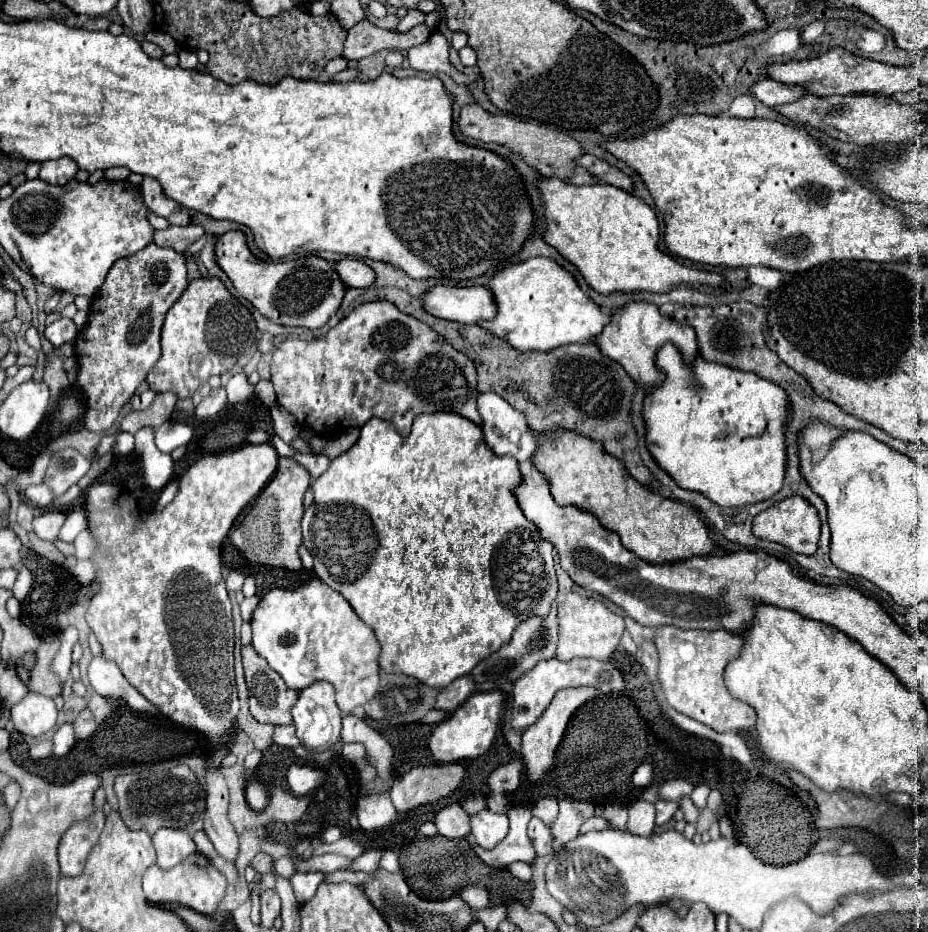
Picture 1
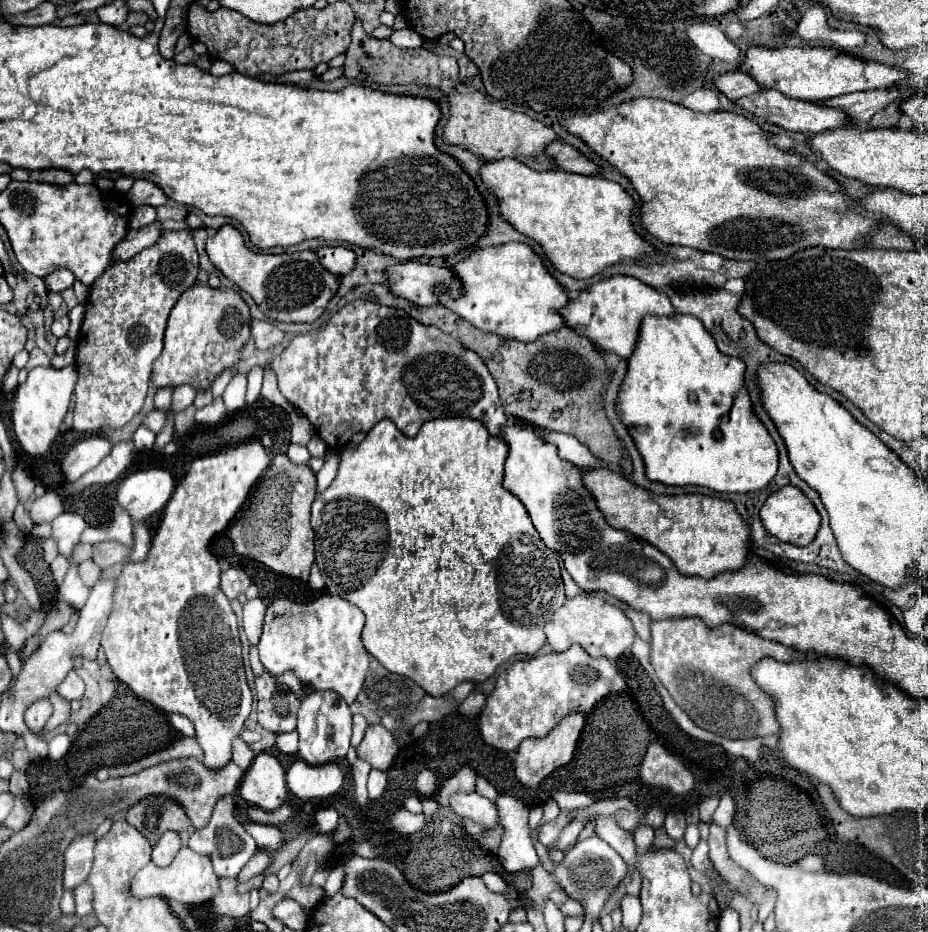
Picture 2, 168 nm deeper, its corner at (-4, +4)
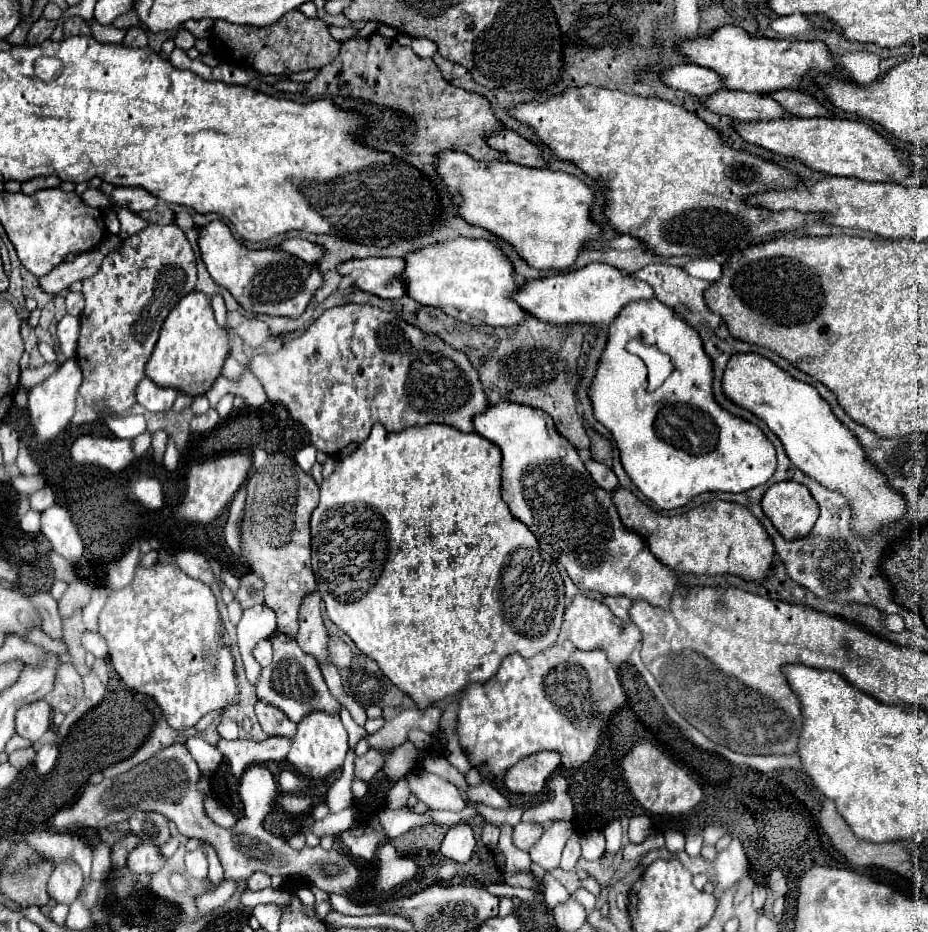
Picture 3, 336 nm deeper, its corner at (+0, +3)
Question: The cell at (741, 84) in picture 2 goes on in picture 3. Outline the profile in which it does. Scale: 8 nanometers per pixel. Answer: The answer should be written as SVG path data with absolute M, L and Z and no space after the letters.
M676 64L666 68L662 74L662 82L668 88L676 88L694 96L708 96L720 88L720 76L708 68L700 68L696 64Z

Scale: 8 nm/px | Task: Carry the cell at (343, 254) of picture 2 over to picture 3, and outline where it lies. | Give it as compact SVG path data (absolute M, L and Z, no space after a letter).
M288 238L278 248L306 260L308 264L316 264L324 254L324 250L318 244L312 244L312 242L304 240L304 238Z

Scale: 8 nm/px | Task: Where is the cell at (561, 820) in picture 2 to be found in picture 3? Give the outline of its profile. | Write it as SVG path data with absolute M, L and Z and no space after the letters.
M520 822L514 826L514 832L512 832L512 842L516 848L520 850L530 850L530 846L542 836L544 828L540 824L526 824L526 822Z

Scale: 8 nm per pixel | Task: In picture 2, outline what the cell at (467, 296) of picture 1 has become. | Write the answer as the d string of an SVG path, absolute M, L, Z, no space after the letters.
M408 261L390 267L388 277L392 275L396 275L396 281L388 281L390 289L416 305L442 305L442 297L458 299L462 295L462 285L454 271L438 265Z

